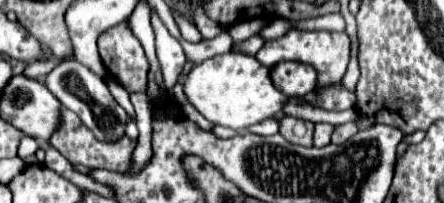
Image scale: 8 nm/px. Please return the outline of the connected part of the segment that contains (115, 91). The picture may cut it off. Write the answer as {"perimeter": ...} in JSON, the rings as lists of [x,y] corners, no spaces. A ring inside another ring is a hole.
{"perimeter":[[[111,79],[107,81],[107,84],[111,94],[116,99],[118,104],[125,109],[132,120],[136,121],[135,110],[130,101],[129,93],[123,87],[114,83],[114,81],[112,81]]]}

